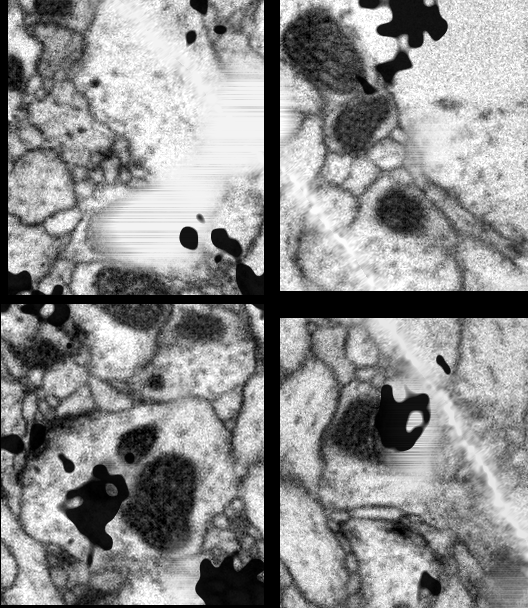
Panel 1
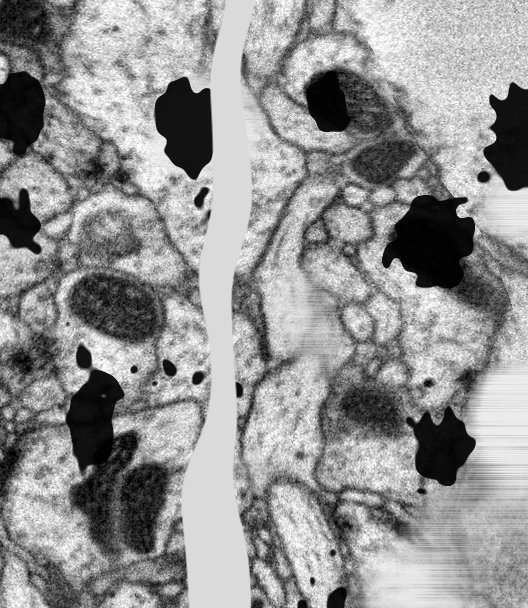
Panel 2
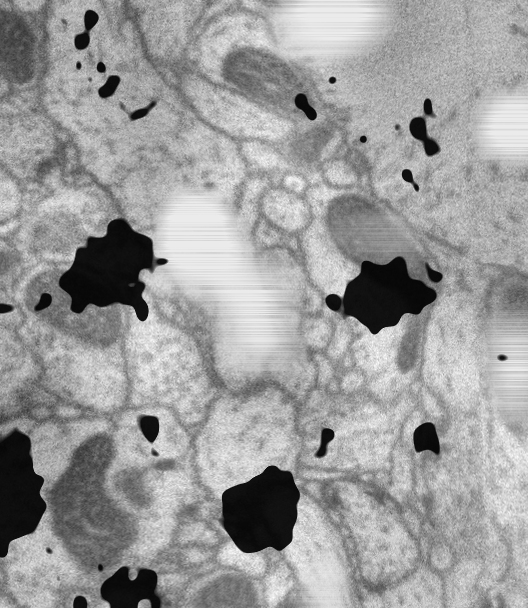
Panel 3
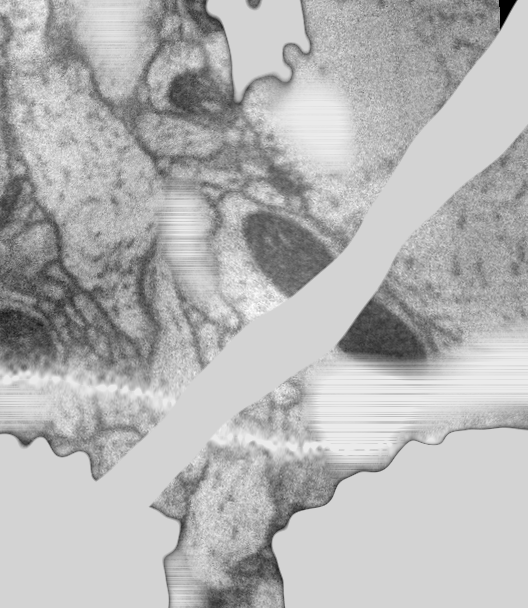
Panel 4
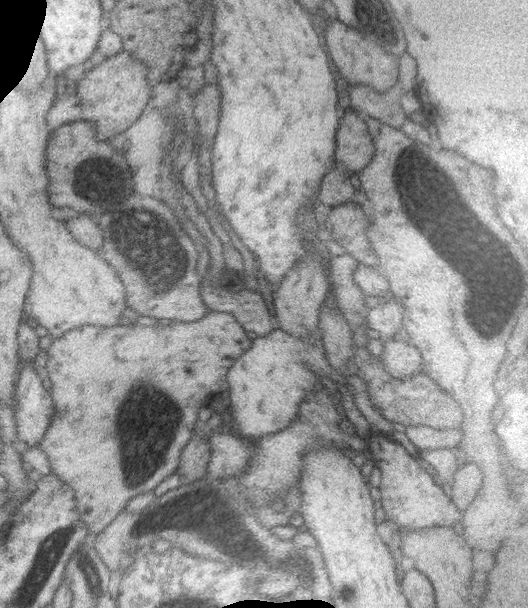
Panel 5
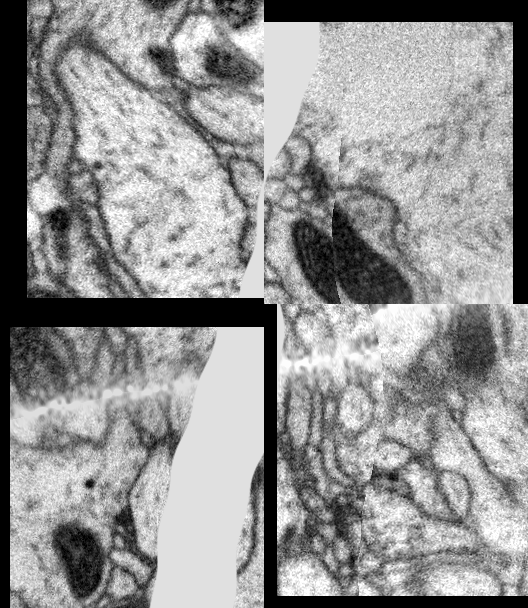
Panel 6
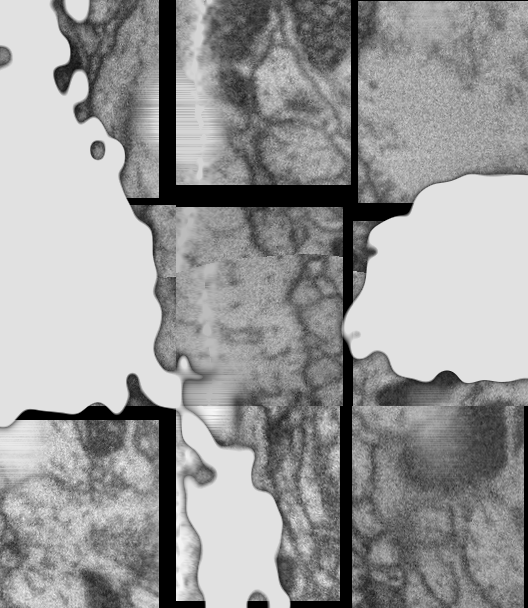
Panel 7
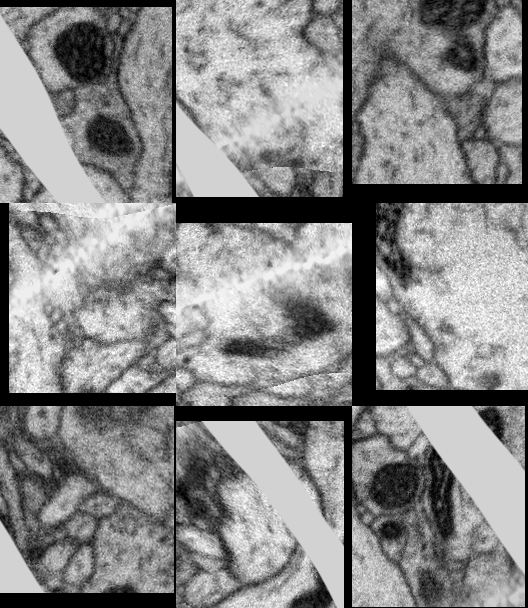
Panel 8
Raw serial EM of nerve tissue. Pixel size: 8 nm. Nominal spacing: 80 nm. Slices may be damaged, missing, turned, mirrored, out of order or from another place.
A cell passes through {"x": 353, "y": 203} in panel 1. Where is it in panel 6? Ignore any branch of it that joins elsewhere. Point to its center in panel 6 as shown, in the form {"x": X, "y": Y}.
{"x": 249, "y": 185}

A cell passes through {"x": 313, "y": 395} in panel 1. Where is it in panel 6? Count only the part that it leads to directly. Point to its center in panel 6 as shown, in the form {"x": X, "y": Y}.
{"x": 155, "y": 502}

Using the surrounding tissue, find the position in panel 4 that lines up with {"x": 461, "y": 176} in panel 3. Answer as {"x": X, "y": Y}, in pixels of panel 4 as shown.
{"x": 446, "y": 253}

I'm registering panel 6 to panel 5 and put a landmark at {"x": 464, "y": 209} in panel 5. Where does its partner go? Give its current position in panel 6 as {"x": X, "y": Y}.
{"x": 355, "y": 238}

